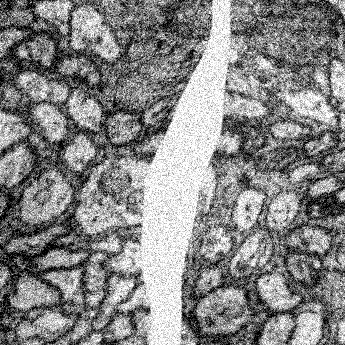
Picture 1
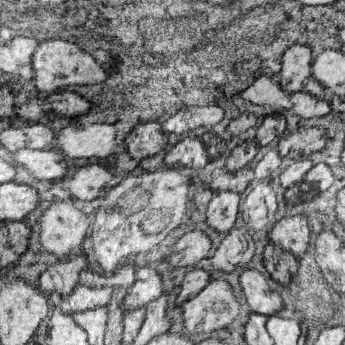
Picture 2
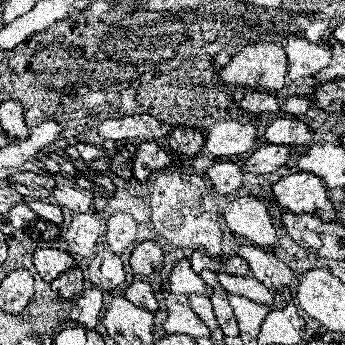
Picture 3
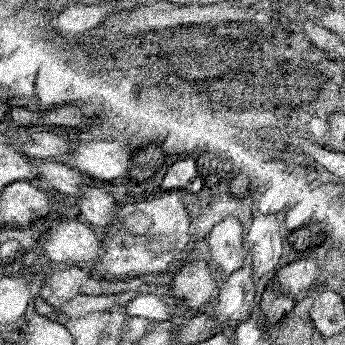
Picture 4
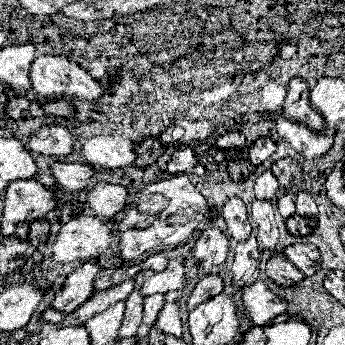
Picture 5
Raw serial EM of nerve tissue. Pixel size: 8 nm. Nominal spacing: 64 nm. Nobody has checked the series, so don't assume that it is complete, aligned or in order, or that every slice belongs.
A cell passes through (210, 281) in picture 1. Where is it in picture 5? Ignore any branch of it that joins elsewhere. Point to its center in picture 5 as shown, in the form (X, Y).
(210, 286)

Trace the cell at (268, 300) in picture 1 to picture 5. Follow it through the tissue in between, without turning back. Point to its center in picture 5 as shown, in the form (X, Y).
(263, 304)

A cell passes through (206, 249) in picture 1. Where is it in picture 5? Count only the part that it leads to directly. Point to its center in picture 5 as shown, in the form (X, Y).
(211, 249)

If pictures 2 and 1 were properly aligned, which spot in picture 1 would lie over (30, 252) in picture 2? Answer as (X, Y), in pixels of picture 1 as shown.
(9, 223)

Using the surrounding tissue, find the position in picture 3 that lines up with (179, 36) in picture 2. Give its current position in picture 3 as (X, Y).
(131, 48)

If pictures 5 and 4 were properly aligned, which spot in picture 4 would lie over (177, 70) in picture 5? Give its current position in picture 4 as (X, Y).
(207, 88)

